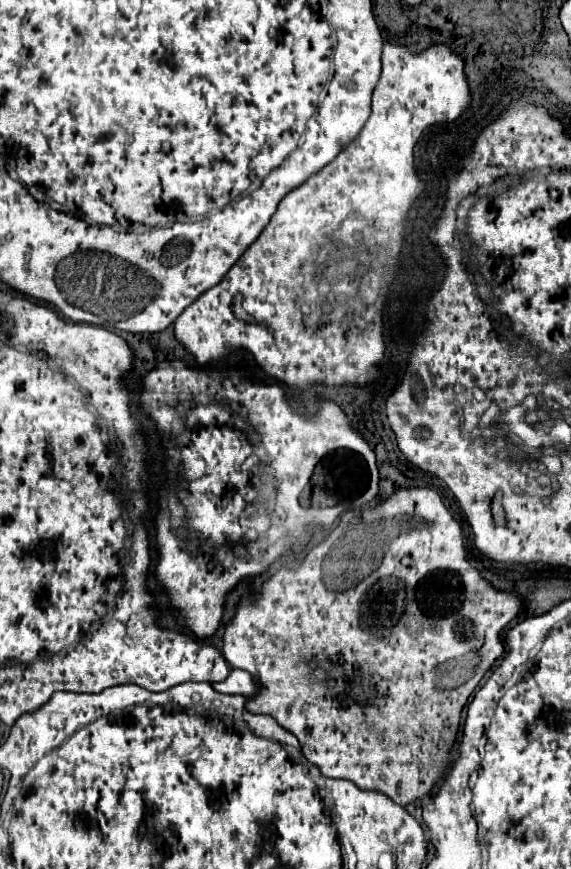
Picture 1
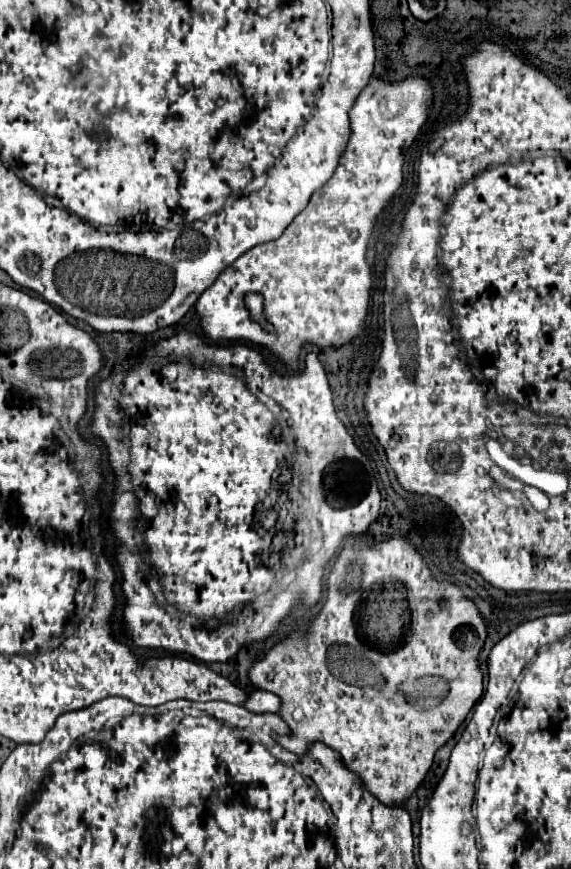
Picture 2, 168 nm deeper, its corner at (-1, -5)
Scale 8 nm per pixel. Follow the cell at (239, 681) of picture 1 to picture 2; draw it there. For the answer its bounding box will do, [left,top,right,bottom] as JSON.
[246,691,280,713]

